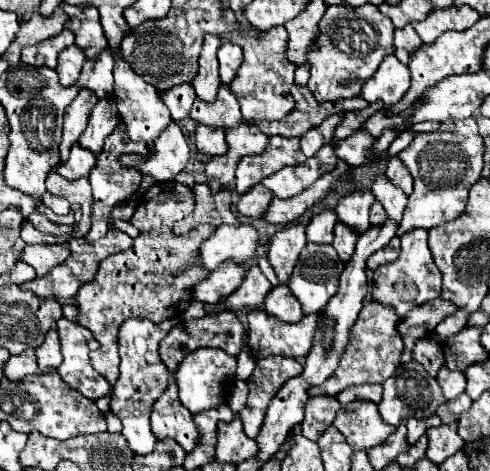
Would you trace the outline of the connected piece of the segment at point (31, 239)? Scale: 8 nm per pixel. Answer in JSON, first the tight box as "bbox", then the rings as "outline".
{"bbox":[22,219,66,245],"outline":[[[24,219],[22,221],[22,239],[24,239],[24,243],[28,243],[28,245],[34,245],[34,243],[38,243],[38,245],[48,245],[48,243],[66,243],[66,237],[50,237],[50,235],[44,235],[44,233],[40,233],[38,229],[34,229],[34,225],[28,221],[28,219]]]}

